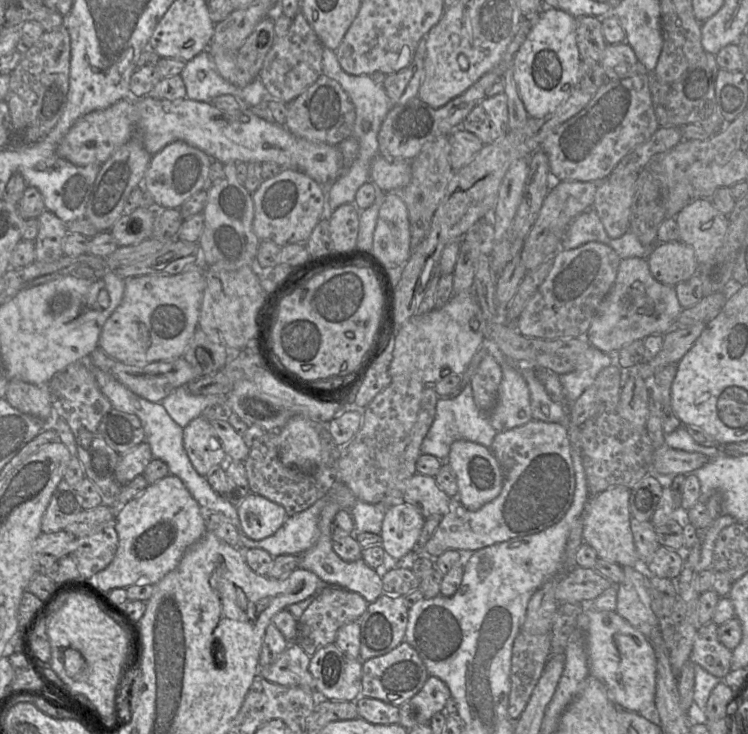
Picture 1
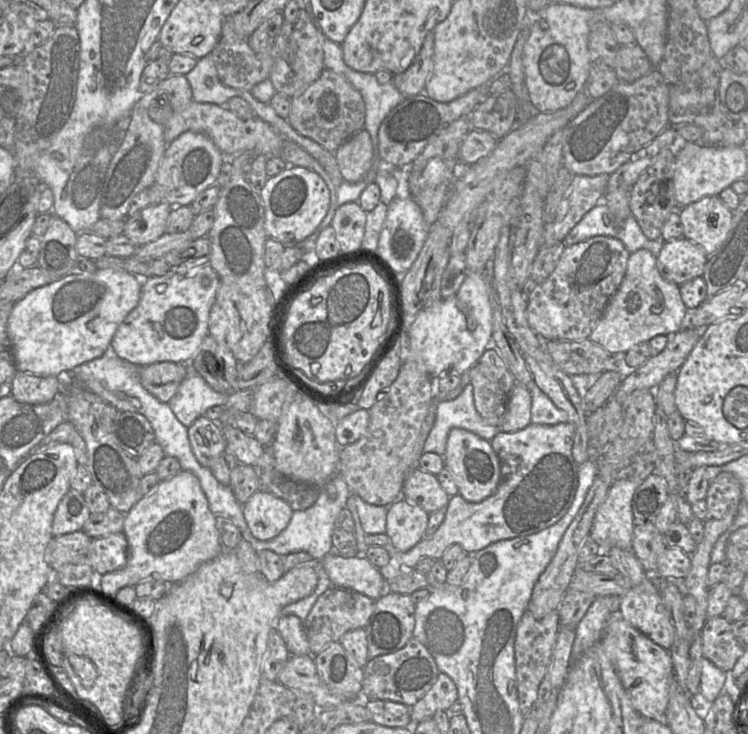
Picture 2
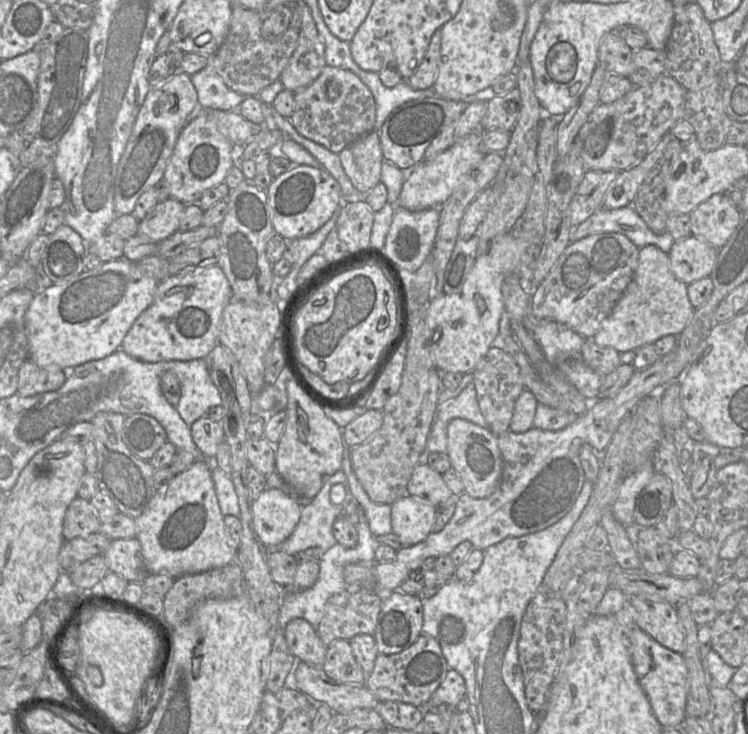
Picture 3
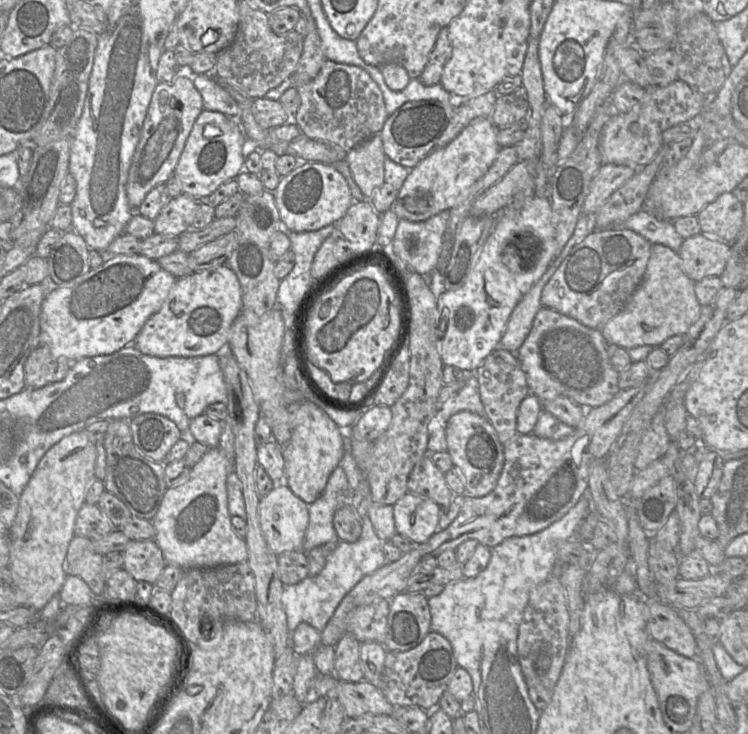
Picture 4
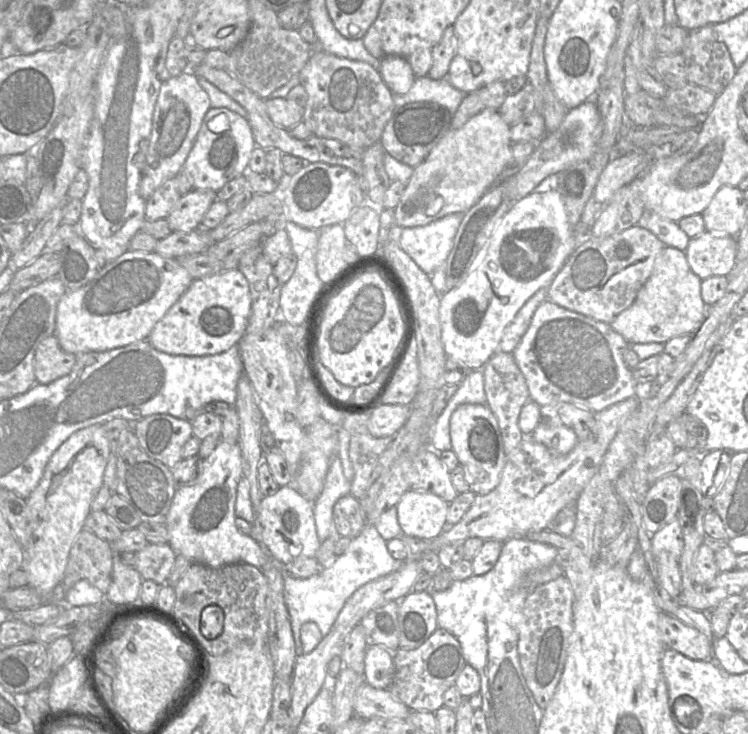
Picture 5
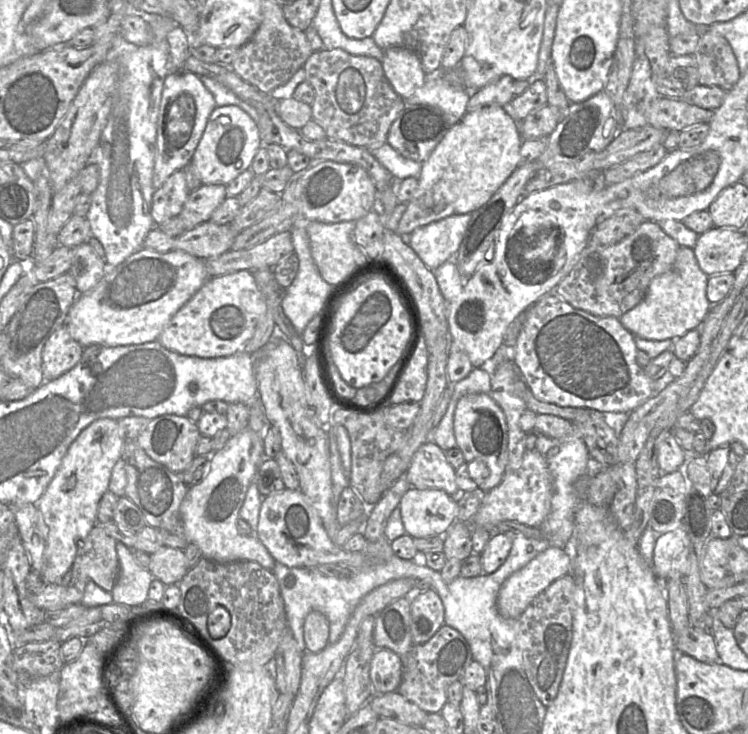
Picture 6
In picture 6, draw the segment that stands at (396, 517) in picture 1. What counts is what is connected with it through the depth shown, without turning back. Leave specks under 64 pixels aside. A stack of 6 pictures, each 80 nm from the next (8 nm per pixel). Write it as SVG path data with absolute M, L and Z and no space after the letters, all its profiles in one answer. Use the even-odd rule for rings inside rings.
M412 486L403 495L399 508L406 534L412 538L444 535L458 512L457 497L438 489Z

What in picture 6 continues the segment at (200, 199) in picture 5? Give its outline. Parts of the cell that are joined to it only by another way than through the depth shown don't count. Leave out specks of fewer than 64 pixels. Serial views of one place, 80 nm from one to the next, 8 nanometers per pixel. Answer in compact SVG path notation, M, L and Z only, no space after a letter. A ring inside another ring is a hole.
M207 184L190 192L178 217L186 229L208 222L213 211L227 198L226 185Z

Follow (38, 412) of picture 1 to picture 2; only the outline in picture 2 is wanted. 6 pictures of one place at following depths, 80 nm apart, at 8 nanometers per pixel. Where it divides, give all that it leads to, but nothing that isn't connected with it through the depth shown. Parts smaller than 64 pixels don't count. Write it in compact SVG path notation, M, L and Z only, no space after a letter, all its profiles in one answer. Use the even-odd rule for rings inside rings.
M17 371L12 381L11 396L20 403L44 404L60 389L57 376L37 376Z

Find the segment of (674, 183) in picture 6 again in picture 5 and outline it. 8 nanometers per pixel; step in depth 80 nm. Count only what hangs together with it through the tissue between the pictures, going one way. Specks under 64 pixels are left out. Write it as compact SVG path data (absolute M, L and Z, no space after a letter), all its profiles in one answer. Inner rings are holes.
M712 140L698 157L680 169L675 184L682 189L692 189L708 183L721 162L722 152L723 140Z

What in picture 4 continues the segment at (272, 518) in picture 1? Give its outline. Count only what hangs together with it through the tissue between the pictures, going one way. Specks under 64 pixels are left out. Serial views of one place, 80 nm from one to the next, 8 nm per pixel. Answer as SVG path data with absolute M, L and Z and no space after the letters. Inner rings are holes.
M277 483L272 491L260 499L258 507L260 527L268 548L275 555L278 556L286 551L302 551L309 523L308 505L285 483Z

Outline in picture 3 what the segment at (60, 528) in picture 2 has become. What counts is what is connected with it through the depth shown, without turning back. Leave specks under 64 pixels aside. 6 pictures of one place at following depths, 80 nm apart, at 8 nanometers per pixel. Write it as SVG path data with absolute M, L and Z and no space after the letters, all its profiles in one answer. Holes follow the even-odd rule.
M76 497L69 504L63 520L63 537L70 540L76 537L98 533L102 522L89 500Z

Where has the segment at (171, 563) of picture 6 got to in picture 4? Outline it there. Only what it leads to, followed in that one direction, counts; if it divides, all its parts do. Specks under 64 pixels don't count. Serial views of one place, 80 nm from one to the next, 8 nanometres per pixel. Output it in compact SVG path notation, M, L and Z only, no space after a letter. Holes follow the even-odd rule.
M131 540L123 551L123 558L123 569L134 579L153 585L167 565L154 540Z

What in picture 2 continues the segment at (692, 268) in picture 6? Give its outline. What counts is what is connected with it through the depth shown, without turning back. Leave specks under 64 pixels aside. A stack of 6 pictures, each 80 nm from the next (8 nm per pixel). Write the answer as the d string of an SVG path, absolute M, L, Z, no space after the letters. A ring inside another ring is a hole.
M648 250L632 253L624 278L607 303L589 339L610 354L625 354L641 342L659 335L674 334L684 329L687 307L680 295L680 285L666 281L656 266L656 257Z

